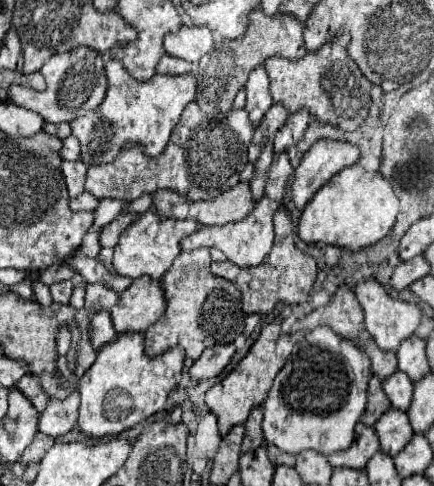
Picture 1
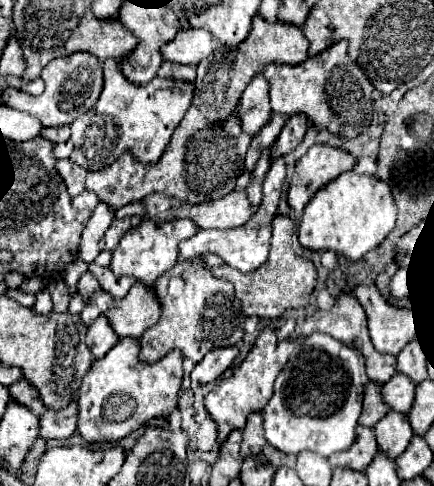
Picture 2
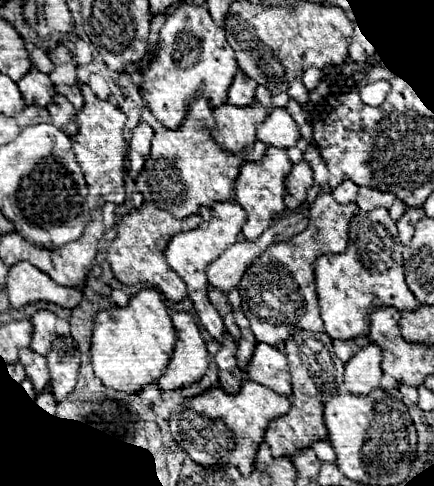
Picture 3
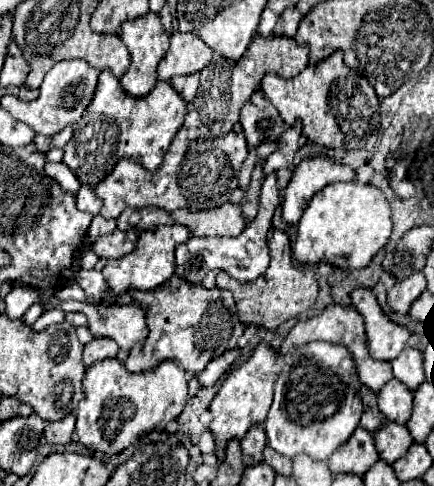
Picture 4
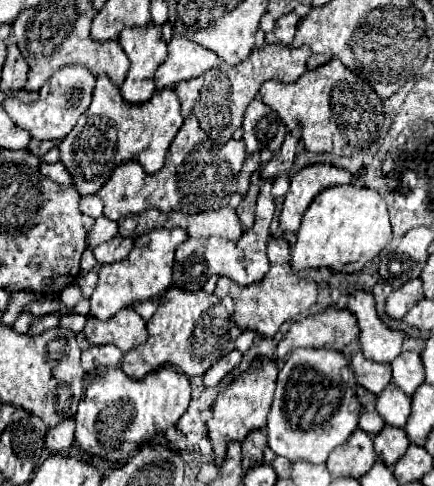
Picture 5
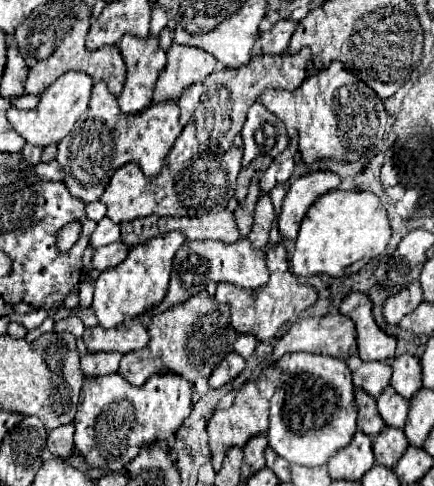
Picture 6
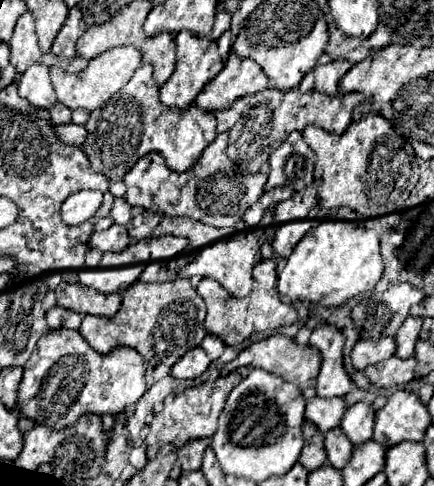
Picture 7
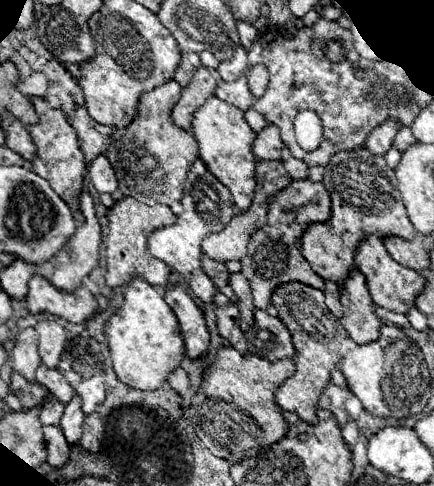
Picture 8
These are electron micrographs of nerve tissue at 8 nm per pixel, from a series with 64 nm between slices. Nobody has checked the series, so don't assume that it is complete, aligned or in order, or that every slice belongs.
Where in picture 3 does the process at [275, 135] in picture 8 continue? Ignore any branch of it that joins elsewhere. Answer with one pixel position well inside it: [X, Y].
[298, 181]

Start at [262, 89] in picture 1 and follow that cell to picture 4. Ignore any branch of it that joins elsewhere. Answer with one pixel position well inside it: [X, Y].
[262, 122]

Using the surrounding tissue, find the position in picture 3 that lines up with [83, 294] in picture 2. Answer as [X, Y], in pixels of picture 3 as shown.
[287, 118]

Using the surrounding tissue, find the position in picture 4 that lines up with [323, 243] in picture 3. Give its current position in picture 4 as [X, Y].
[135, 175]

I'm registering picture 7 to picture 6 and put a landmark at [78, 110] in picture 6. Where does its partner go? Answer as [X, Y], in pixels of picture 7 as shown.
[122, 81]

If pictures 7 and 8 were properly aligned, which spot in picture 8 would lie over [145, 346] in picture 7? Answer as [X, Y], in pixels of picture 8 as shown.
[137, 138]

